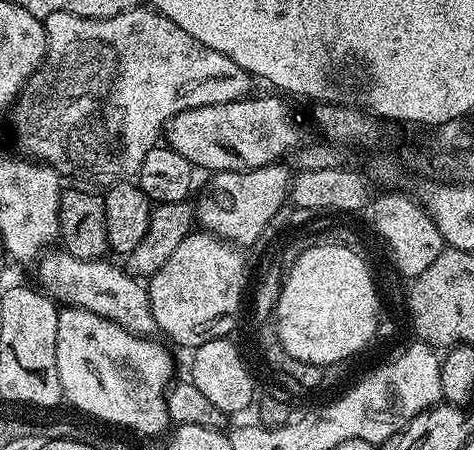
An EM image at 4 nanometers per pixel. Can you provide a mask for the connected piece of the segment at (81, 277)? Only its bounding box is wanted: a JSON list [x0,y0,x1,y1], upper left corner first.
[37,252,158,336]

